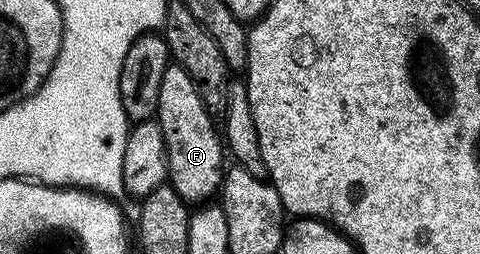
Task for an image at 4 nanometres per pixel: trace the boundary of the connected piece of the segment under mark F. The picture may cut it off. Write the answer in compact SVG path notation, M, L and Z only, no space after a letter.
M170 64L167 72L163 72L155 120L161 125L165 141L168 185L173 186L175 192L179 192L179 196L189 204L201 204L212 199L209 197L220 191L227 154L218 127L217 130L213 127L214 115L203 104L195 88L195 80L191 80L182 66Z

